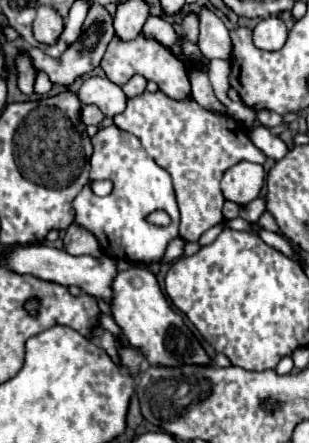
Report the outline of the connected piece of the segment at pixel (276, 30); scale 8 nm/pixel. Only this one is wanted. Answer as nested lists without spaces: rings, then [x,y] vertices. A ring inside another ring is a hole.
[[[268,17],[258,21],[254,27],[254,45],[264,51],[278,51],[288,39],[288,27],[278,17]]]

